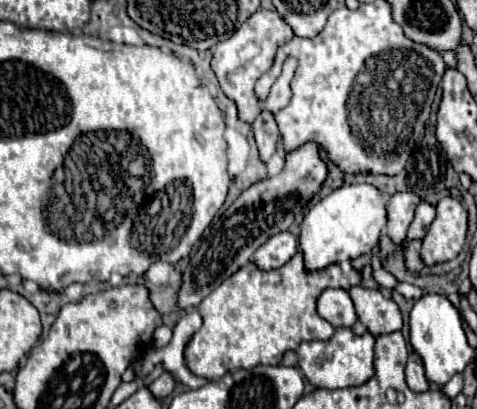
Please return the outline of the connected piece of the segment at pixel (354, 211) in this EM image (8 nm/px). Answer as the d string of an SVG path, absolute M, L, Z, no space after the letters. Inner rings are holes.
M351 182L331 189L327 198L311 207L313 208L307 212L299 232L299 248L309 270L321 270L329 264L353 260L361 254L371 252L377 246L381 230L387 224L387 208L381 192L364 182Z

